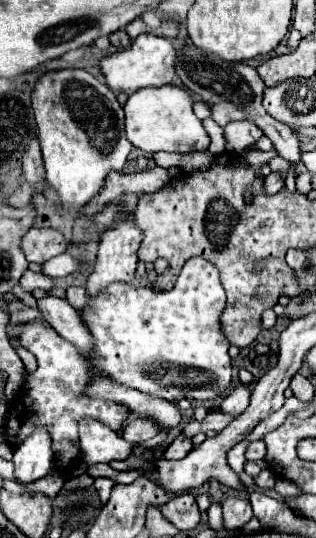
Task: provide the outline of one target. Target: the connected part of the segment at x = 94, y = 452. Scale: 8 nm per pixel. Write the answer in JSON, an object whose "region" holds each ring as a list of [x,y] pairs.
{"region":[[[82,418],[80,424],[80,454],[86,464],[124,460],[134,444],[124,442],[118,432],[94,418]]]}

